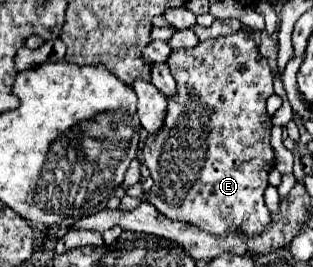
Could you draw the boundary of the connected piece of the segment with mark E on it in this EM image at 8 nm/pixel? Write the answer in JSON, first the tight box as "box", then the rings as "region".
{"box":[143,31,275,235],"region":[[[235,31],[227,37],[201,41],[197,47],[191,49],[177,49],[175,53],[169,55],[167,65],[171,67],[171,73],[177,81],[177,93],[167,97],[167,119],[163,123],[163,131],[159,131],[159,135],[147,135],[145,139],[143,161],[149,167],[151,177],[155,181],[153,187],[149,189],[149,203],[153,203],[165,217],[193,223],[211,235],[227,235],[227,231],[243,231],[243,235],[261,235],[271,225],[271,213],[263,203],[263,191],[269,185],[267,175],[275,167],[275,149],[271,147],[271,115],[265,109],[265,99],[273,93],[273,71],[267,65],[267,59],[257,51],[251,33]]]}

